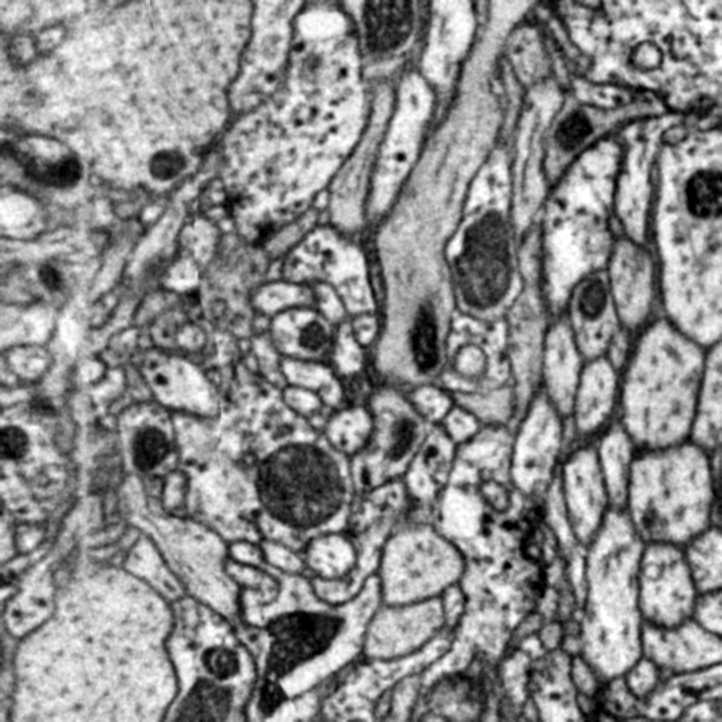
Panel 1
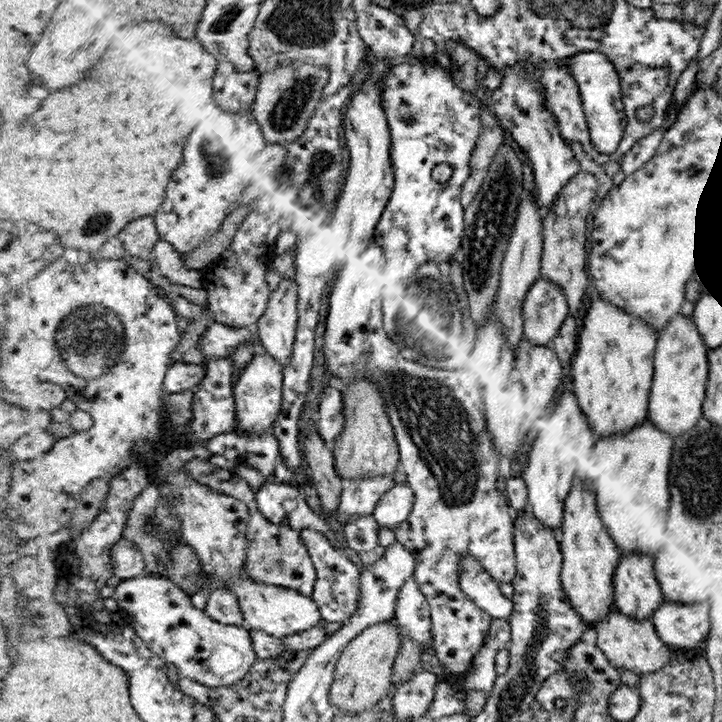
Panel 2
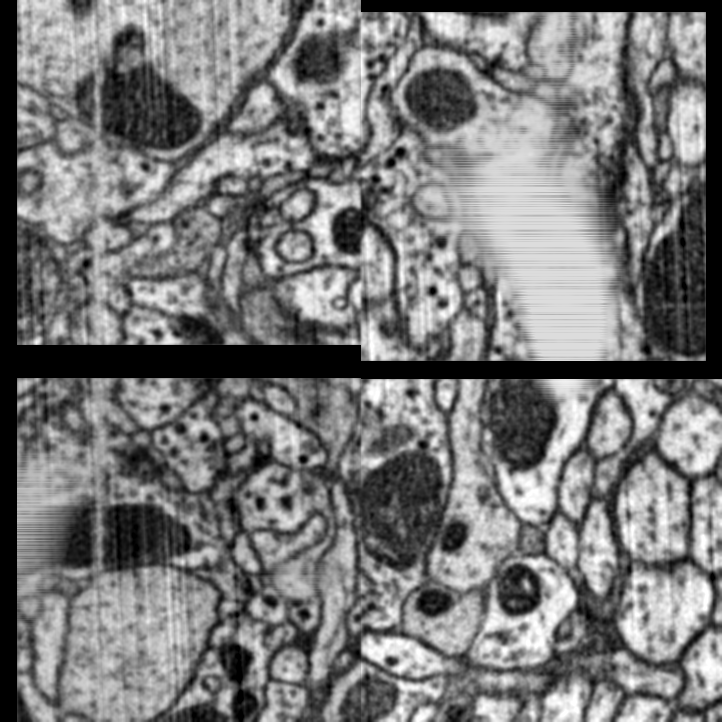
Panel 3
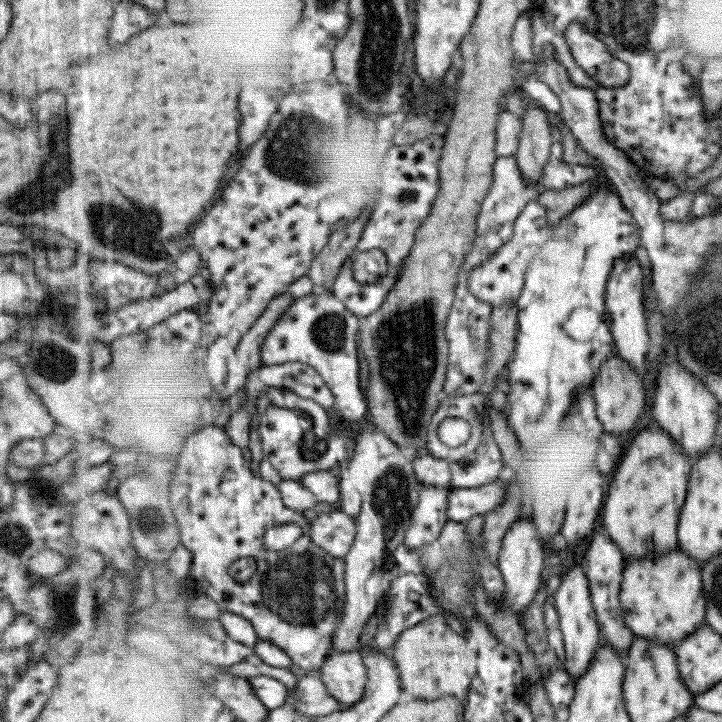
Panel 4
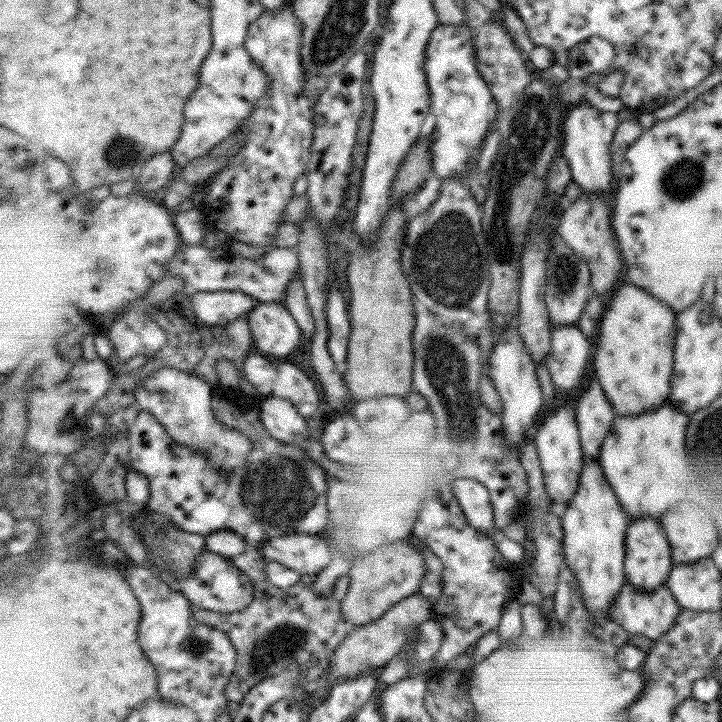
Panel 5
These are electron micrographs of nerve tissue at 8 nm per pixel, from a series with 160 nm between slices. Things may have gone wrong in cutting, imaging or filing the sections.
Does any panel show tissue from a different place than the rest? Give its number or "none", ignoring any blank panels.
none

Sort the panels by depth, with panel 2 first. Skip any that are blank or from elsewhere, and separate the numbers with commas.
2, 5, 1, 4, 3

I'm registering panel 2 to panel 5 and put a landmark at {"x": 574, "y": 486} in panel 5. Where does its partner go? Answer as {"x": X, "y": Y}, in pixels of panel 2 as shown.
{"x": 565, "y": 543}

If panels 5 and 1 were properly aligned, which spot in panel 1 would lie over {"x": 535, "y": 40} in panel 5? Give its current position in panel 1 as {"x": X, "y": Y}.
{"x": 580, "y": 46}

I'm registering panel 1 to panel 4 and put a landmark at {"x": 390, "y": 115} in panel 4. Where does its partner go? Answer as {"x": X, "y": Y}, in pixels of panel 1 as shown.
{"x": 403, "y": 31}

